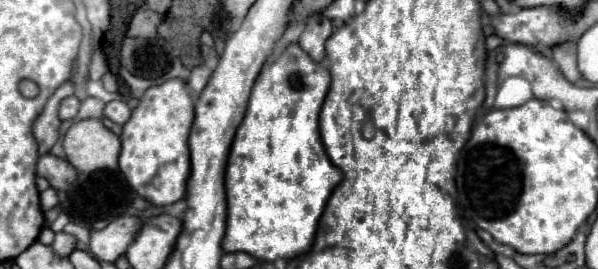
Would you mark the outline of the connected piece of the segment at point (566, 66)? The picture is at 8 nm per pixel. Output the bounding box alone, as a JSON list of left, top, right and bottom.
[552,42,582,82]

